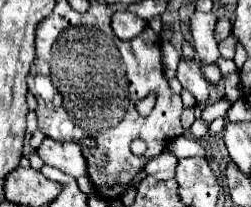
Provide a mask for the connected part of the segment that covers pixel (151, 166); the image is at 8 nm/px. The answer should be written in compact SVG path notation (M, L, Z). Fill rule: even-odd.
M163 151L157 157L151 157L145 165L145 173L153 175L155 179L173 179L175 175L175 165L177 165L177 157Z

